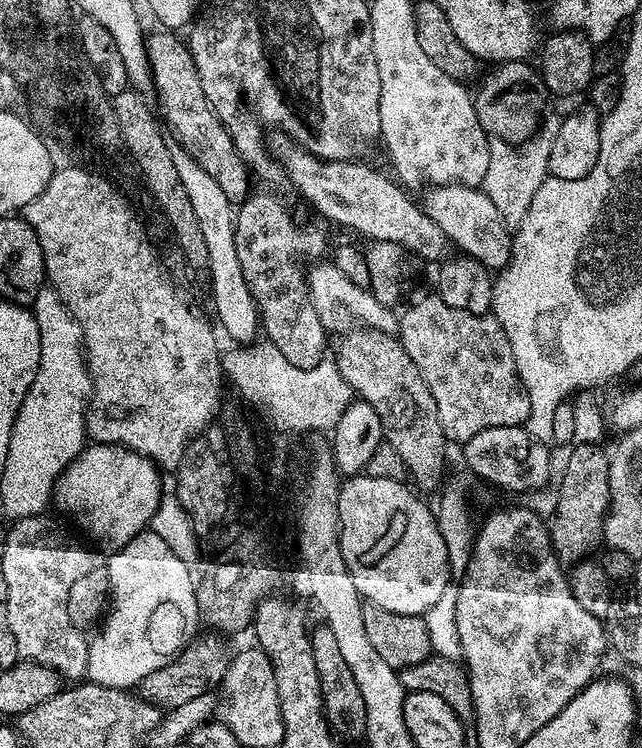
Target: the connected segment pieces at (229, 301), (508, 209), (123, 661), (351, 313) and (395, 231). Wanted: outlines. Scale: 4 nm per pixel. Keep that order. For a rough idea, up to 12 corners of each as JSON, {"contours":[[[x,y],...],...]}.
{"contours":[[[184,148],[174,166],[206,242],[215,319],[237,345],[260,317],[234,250],[234,204]],[[555,119],[522,145],[493,139],[482,191],[510,226],[547,180]],[[158,534],[106,561],[87,679],[135,689],[187,648],[197,581]],[[331,259],[307,269],[308,293],[329,334],[395,333],[398,316]],[[282,134],[270,152],[325,216],[365,241],[440,262],[450,241],[395,179],[320,160]]]}

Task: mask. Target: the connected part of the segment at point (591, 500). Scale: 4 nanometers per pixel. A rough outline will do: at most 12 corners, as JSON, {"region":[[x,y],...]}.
{"region":[[577,443],[558,477],[552,549],[564,566],[604,544],[610,456]]}

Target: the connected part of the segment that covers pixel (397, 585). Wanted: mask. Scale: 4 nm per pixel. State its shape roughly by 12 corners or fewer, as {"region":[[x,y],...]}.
{"region":[[404,480],[341,483],[342,558],[367,603],[449,591],[436,512]]}

